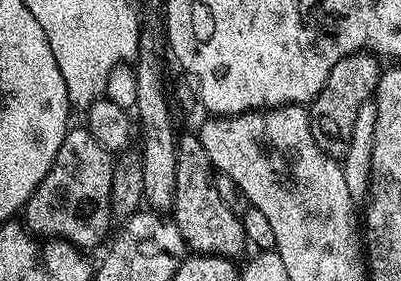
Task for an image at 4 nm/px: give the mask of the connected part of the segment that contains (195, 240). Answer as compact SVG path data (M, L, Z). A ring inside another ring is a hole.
M178 135L177 161L175 162L175 198L171 209L171 219L179 234L194 253L203 256L228 256L237 258L247 248L245 231L238 213L224 205L219 198L219 190L213 185L215 169L207 158L207 150L201 145L200 135Z

